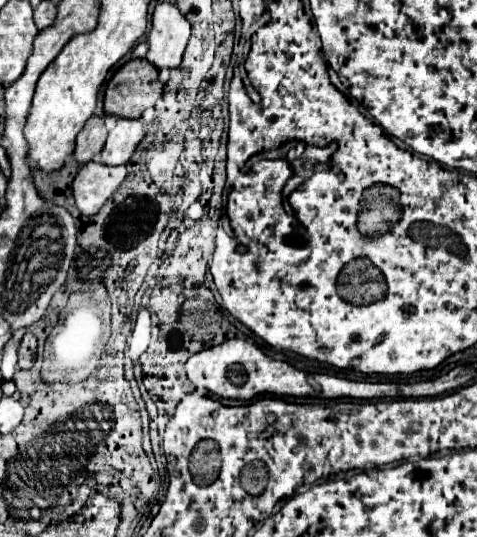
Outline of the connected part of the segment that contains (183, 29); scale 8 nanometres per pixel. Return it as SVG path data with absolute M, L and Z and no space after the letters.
M162 1L156 5L154 9L154 15L152 15L152 29L148 33L148 55L146 59L156 65L158 69L176 69L180 63L182 63L182 55L184 55L184 49L188 45L188 37L190 37L190 23L188 19L180 13L180 9L174 5L174 3L168 3L168 1Z

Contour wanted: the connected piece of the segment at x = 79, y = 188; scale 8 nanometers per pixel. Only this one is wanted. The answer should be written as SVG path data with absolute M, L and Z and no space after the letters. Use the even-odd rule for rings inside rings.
M100 161L84 163L72 183L74 199L82 215L94 215L110 199L126 177L126 167L110 167Z

